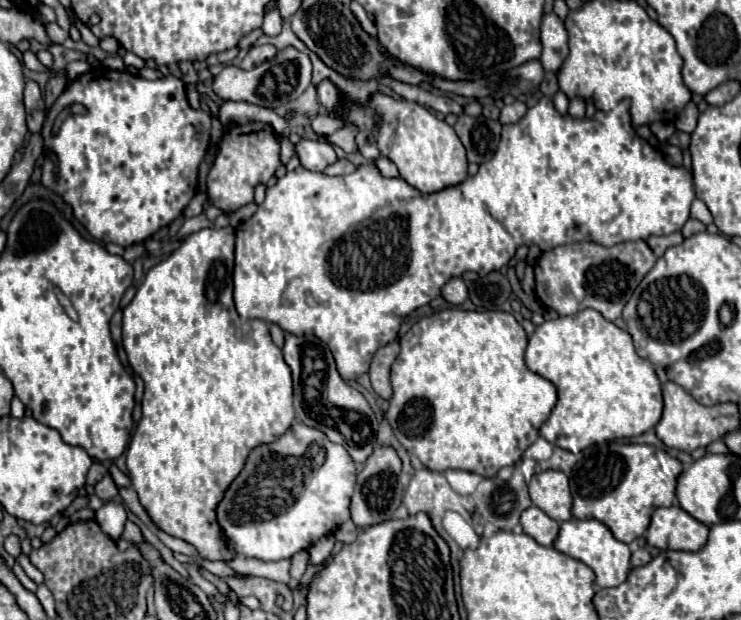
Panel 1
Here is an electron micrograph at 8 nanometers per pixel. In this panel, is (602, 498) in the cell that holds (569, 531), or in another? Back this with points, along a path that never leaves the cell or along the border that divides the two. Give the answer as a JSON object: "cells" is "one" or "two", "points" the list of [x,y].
{"cells":"two","points":[[573,517],[599,520],[610,529],[616,540],[632,546]]}

